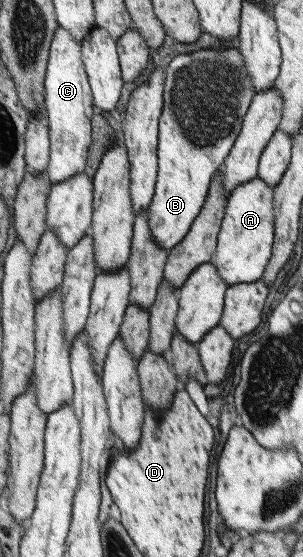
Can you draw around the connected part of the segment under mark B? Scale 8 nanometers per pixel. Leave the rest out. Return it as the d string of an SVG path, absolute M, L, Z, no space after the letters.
M237 48L207 49L182 52L167 67L166 108L162 117L160 140L160 176L151 214L151 233L159 245L171 251L189 236L195 221L202 215L210 197L211 180L221 169L225 158L233 151L235 140L242 131L243 118L256 95L254 83L247 71L243 54Z

